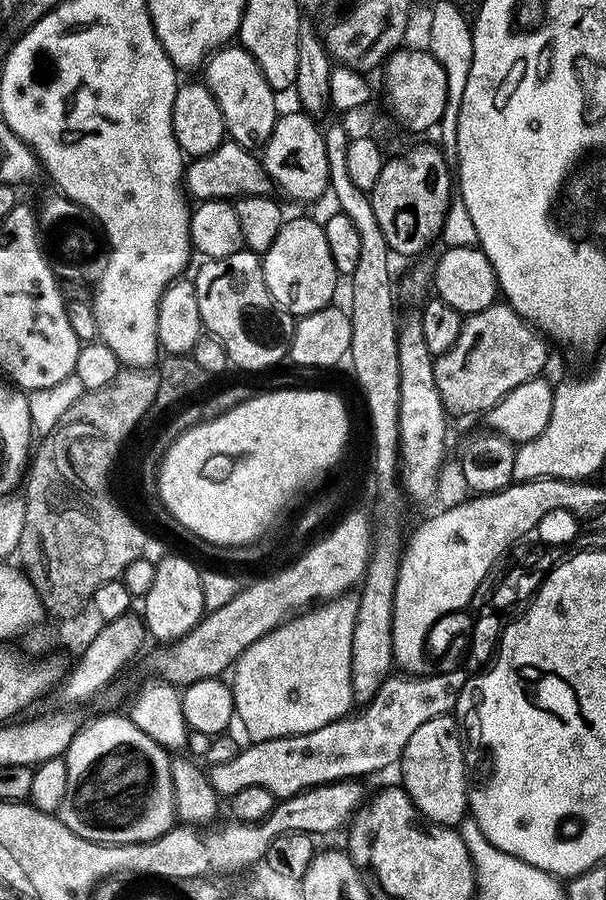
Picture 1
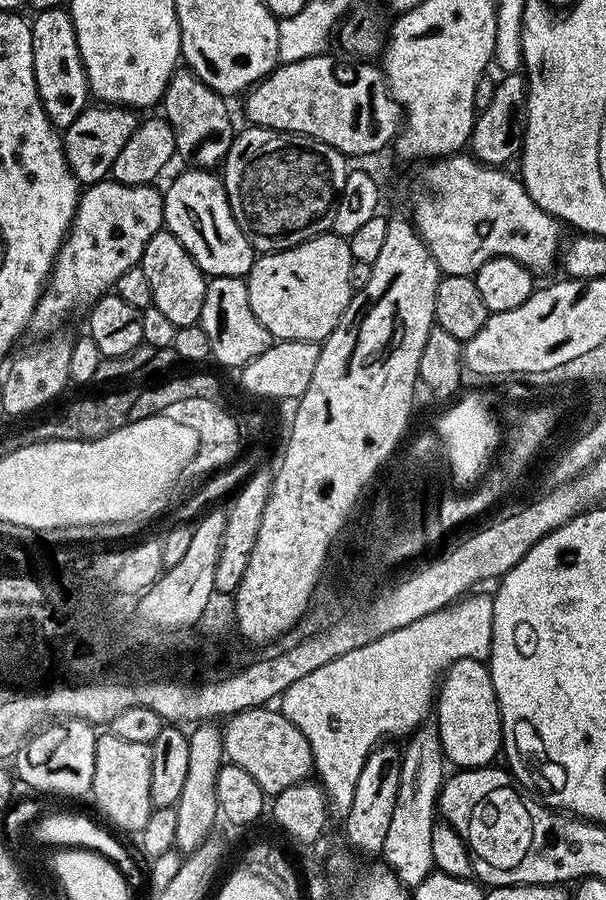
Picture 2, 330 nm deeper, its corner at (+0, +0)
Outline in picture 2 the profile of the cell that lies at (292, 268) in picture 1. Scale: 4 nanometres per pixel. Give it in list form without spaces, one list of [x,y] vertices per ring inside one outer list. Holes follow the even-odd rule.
[[[335,234],[313,236],[302,241],[298,246],[287,248],[281,252],[270,252],[253,259],[252,269],[246,277],[250,310],[266,326],[266,330],[277,341],[310,340],[323,342],[334,330],[334,326],[342,318],[346,306],[352,300],[354,291],[350,270],[354,261],[347,239]]]

